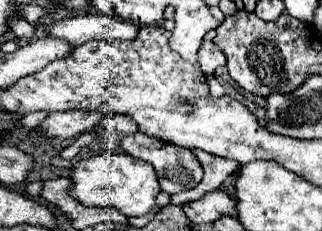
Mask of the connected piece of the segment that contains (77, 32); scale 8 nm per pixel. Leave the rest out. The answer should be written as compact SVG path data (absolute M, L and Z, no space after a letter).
M74 16L54 22L48 36L66 40L72 46L86 44L90 40L132 40L138 34L138 26L120 20L118 16Z

